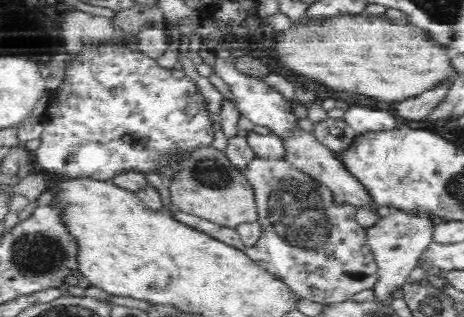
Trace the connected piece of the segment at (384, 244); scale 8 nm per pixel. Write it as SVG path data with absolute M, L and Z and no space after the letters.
M391 207L388 216L379 217L373 226L367 229L368 245L372 249L377 264L377 277L374 291L378 299L390 301L394 290L410 278L410 272L418 266L421 252L433 241L434 213L432 211L408 211L408 209Z

